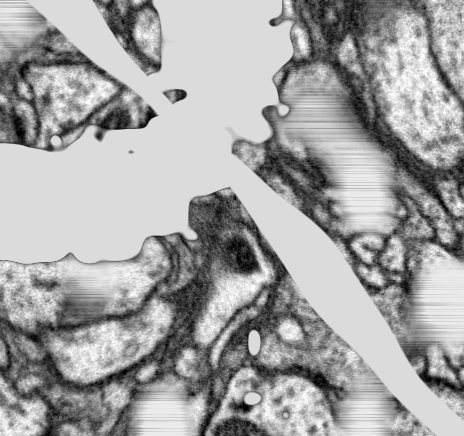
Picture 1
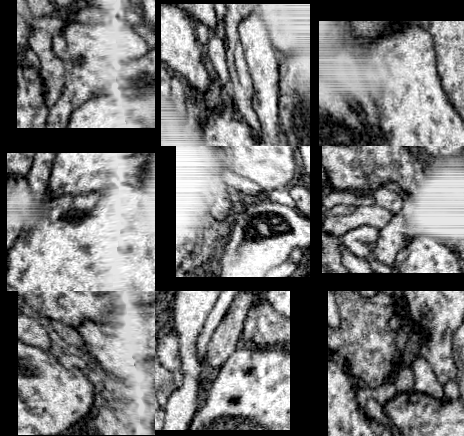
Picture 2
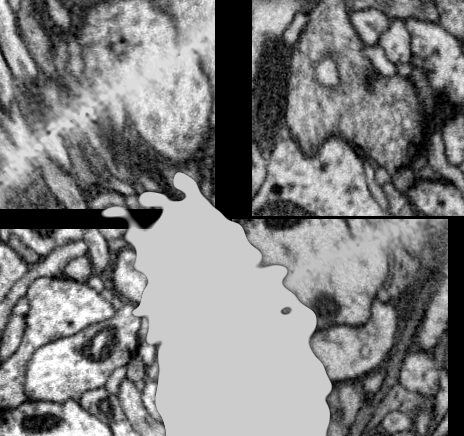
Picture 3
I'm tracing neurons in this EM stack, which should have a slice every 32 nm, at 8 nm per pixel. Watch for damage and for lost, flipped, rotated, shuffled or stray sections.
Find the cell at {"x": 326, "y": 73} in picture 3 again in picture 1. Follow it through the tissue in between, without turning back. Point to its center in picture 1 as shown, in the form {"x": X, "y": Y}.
{"x": 289, "y": 329}

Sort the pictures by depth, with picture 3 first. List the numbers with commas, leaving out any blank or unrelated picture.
3, 1, 2

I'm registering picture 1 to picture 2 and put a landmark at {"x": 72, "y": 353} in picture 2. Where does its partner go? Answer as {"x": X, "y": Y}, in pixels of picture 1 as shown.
{"x": 32, "y": 372}

